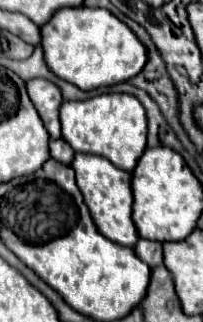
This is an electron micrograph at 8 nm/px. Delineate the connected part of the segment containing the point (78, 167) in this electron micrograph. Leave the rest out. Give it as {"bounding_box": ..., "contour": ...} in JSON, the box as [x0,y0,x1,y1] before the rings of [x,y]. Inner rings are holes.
{"bounding_box":[71,153,139,247],"contour":[[[77,153],[71,167],[75,169],[77,187],[81,189],[83,199],[89,205],[91,217],[93,217],[99,233],[105,235],[107,239],[111,239],[113,243],[133,247],[139,241],[139,237],[137,237],[137,229],[131,219],[131,203],[133,203],[131,173],[117,169],[111,161],[107,161],[103,157],[85,155],[85,153]]]}

